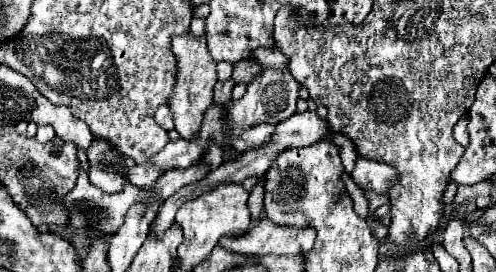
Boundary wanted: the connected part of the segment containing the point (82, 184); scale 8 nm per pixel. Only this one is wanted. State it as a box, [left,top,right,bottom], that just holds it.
[65,169,141,235]

